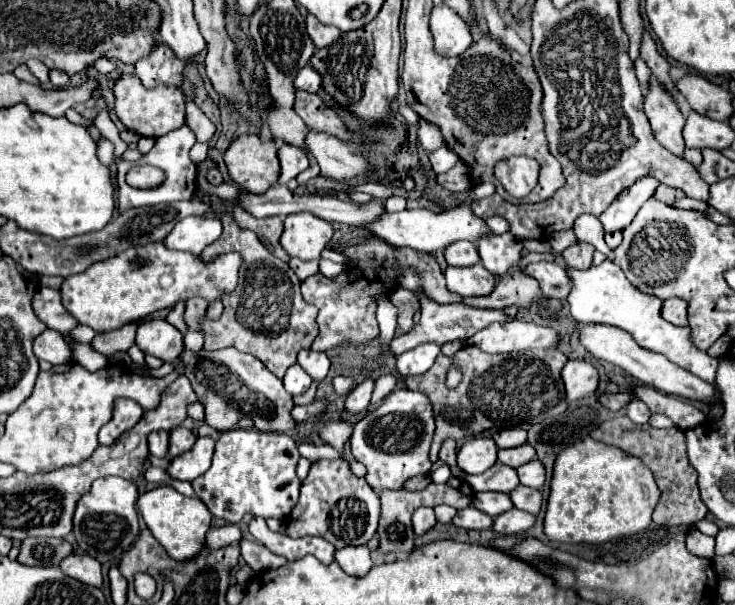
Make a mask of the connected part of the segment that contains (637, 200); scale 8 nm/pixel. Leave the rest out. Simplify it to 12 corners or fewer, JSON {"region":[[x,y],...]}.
{"region":[[655,176],[637,182],[599,216],[605,232],[629,226],[655,194]]}

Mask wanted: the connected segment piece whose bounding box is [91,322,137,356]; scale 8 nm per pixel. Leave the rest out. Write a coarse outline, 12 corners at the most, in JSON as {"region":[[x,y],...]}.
{"region":[[137,322],[99,334],[91,346],[105,356],[125,352],[135,340]]}

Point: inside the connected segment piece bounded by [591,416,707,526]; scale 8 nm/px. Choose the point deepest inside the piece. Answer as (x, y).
(664, 451)

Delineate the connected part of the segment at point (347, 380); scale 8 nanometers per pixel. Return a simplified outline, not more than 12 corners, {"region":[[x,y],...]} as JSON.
{"region":[[351,376],[333,378],[337,396],[345,396],[355,380]]}

